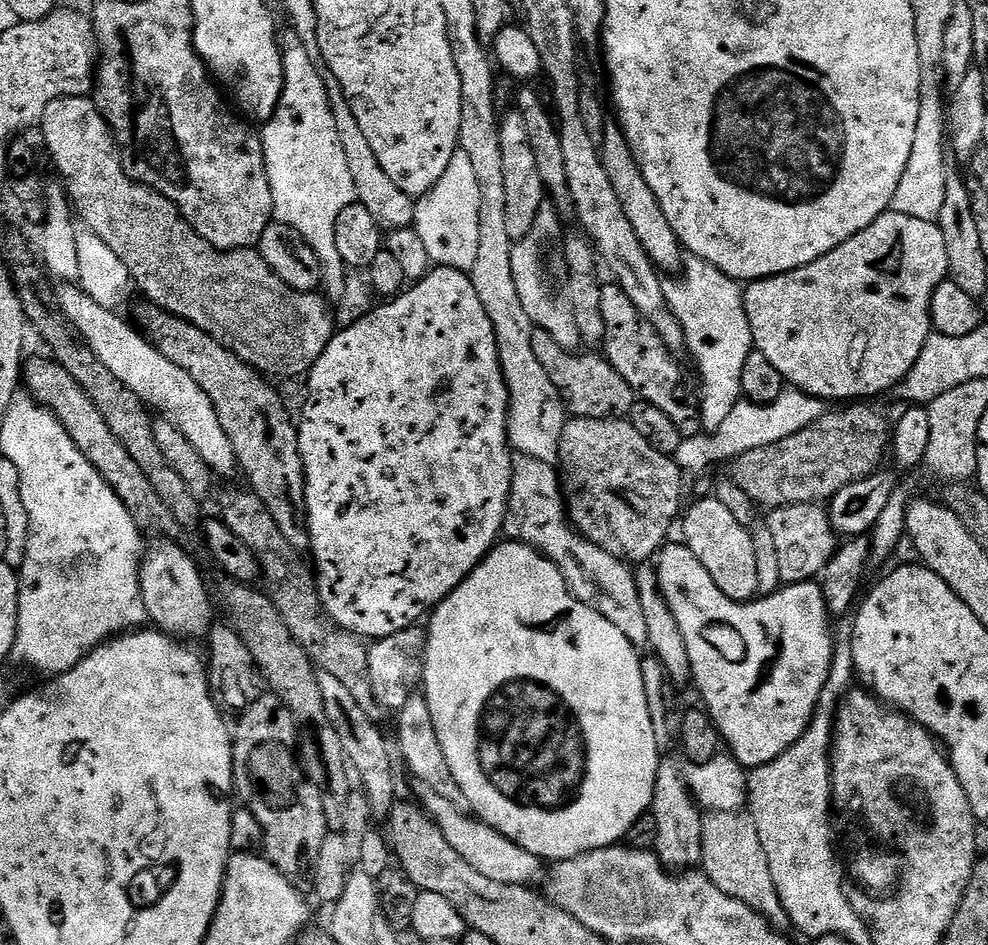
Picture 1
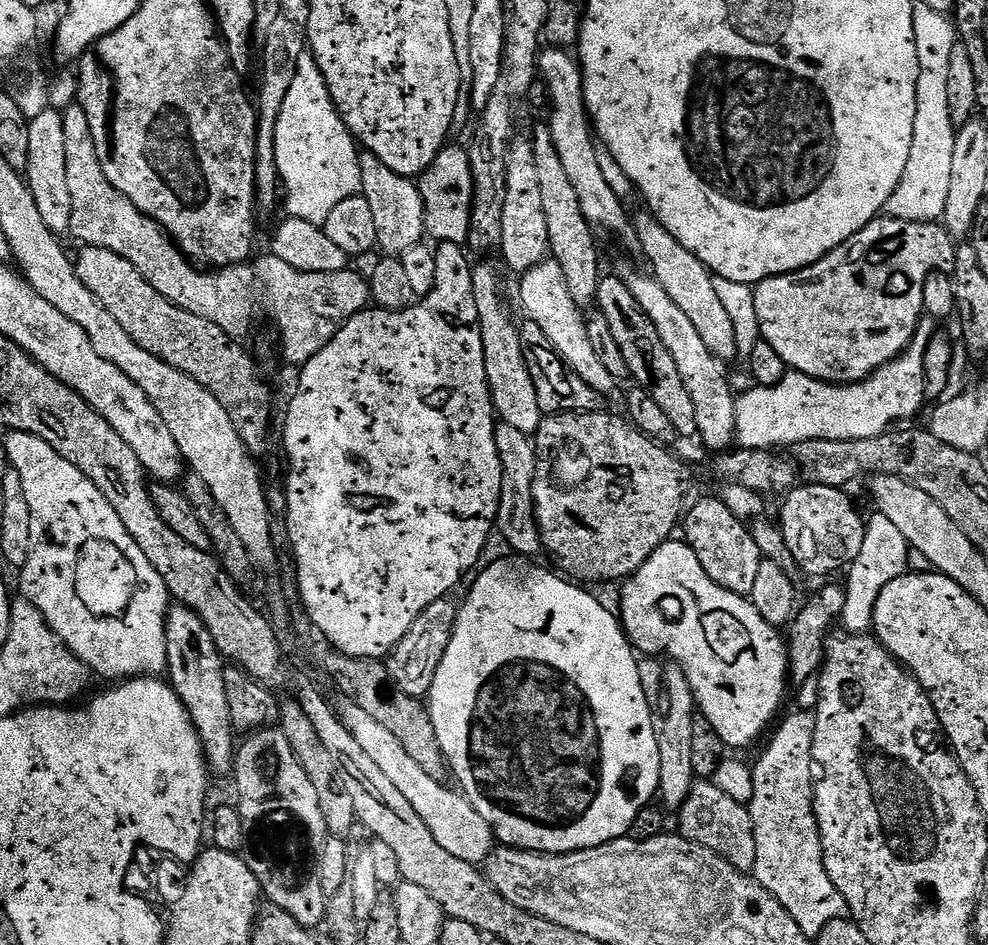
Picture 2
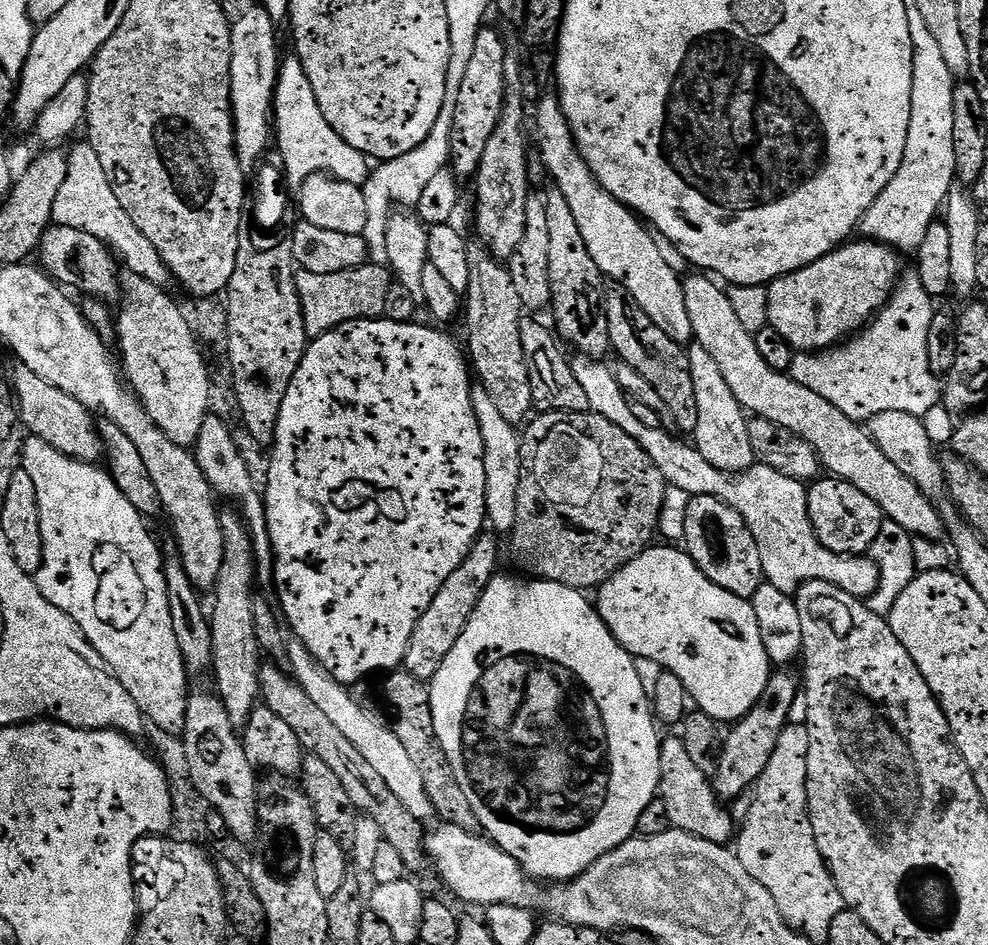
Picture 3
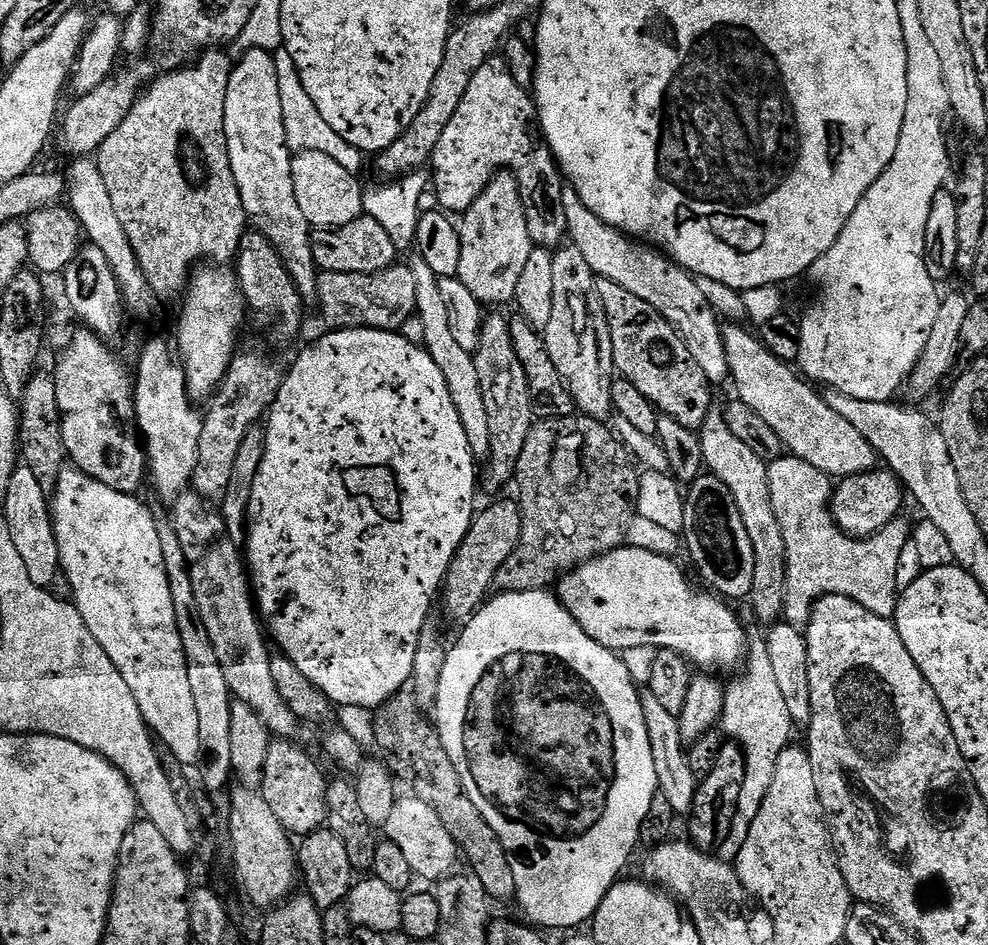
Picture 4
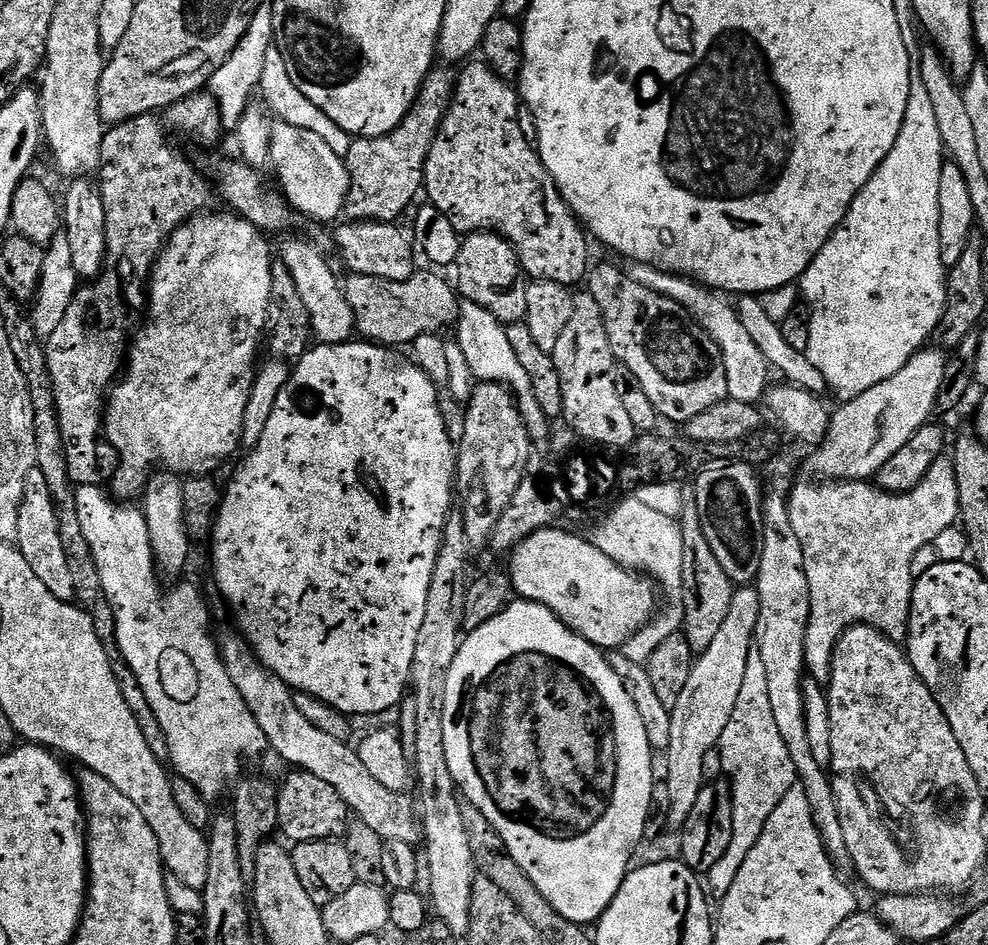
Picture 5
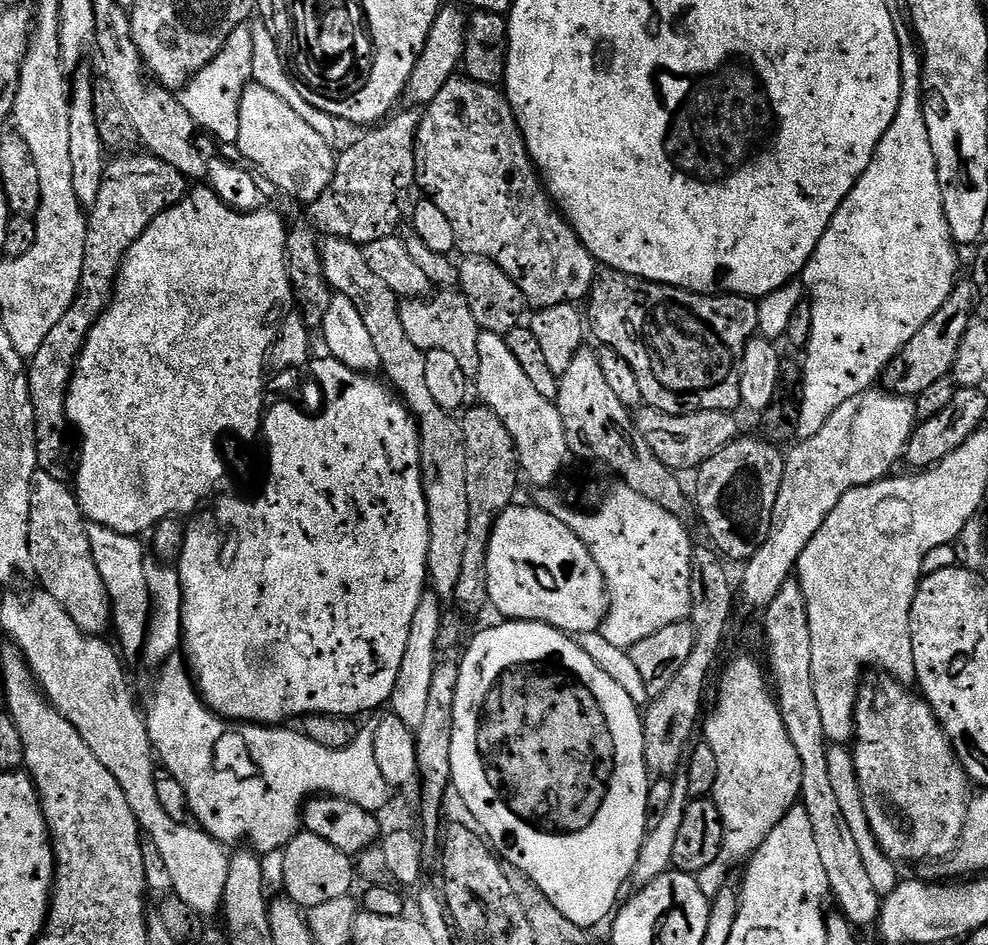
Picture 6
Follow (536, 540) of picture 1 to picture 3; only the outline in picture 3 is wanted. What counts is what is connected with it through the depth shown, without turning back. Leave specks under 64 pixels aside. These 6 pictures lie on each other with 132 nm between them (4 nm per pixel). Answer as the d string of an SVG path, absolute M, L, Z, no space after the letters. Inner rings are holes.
M479 382L473 383L472 401L474 402L474 418L478 418L478 430L481 431L484 447L484 465L486 466L486 506L484 514L489 525L497 528L497 533L511 533L514 522L518 518L518 482L522 458L520 457L521 433L517 425L506 422L498 411L490 394Z

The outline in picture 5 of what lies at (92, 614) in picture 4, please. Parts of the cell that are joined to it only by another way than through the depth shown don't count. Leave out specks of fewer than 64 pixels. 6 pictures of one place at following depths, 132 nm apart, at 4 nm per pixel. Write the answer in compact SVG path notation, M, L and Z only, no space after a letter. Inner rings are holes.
M99 483L79 485L76 488L76 505L78 522L82 522L82 534L86 542L90 542L90 554L94 554L98 578L102 578L102 590L112 607L116 644L122 650L122 658L130 670L134 670L134 678L138 678L138 686L142 686L142 694L146 694L150 710L154 710L158 723L162 725L162 734L166 734L166 742L170 746L170 764L175 775L186 778L186 782L194 782L194 786L198 786L198 794L210 802L216 802L224 792L224 784L231 785L241 775L240 756L267 753L268 740L258 722L254 722L250 706L246 706L242 694L238 694L238 686L230 682L230 674L220 658L217 641L212 641L208 633L208 604L203 594L192 584L176 584L173 588L160 585L162 580L152 557L143 511L131 503L117 502L100 487Z

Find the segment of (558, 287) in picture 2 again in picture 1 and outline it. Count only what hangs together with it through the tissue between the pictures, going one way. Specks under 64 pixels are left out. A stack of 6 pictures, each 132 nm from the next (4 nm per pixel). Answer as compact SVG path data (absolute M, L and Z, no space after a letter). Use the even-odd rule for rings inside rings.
M544 202L534 218L534 224L530 226L530 232L512 245L510 271L514 274L514 286L518 286L518 298L522 301L522 307L526 310L530 322L535 327L546 330L546 334L550 334L550 338L554 338L558 346L576 350L581 347L582 341L578 326L574 322L574 314L567 303L560 301L559 304L552 297L551 290L544 285L544 240L550 239L551 236L561 235L560 223L562 223L562 217L556 205Z

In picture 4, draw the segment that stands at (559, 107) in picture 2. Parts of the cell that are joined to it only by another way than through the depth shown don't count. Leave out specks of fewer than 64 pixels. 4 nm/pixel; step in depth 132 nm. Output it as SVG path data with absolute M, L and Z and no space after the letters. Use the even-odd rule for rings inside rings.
M570 186L564 189L562 206L566 210L571 243L582 250L596 277L618 282L618 286L630 290L630 294L638 294L642 302L650 302L650 306L654 306L654 310L658 310L658 314L662 314L662 318L669 320L676 328L676 333L686 342L690 354L694 354L694 362L702 366L702 374L706 374L709 384L719 386L723 380L727 381L730 373L722 320L711 308L705 295L698 290L692 273L668 259L663 252L602 222L602 218L587 208Z

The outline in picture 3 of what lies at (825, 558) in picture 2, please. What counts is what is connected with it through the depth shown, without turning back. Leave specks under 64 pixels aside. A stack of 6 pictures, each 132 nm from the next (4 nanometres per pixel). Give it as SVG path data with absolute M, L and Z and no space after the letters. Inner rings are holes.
M820 478L808 488L808 509L810 522L816 531L818 542L826 546L826 550L834 550L834 554L843 556L863 556L869 551L882 524L886 519L884 511L874 502L874 498L862 494L858 486L845 480Z

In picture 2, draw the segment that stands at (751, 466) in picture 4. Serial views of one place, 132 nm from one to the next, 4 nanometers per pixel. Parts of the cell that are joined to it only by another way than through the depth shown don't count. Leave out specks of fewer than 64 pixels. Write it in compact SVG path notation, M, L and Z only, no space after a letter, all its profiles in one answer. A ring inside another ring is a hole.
M624 264L618 269L618 275L624 284L634 294L638 306L650 318L654 330L658 330L658 338L662 338L662 346L670 350L670 358L674 358L674 366L678 366L678 374L682 374L682 386L690 393L694 401L694 418L698 422L696 431L698 440L708 448L713 448L713 453L719 454L733 447L736 439L736 396L728 385L728 372L725 361L719 360L702 342L698 330L686 318L686 314L662 290L655 276L647 271L636 272L632 264ZM645 272L645 273L644 273Z

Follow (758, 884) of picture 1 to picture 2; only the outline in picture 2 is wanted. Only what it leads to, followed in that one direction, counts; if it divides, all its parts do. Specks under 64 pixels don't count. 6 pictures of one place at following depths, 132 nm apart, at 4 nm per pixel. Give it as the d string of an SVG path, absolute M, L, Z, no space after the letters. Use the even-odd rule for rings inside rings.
M700 778L693 783L686 802L678 809L678 816L679 835L698 846L706 846L706 850L714 850L714 854L726 858L726 862L730 862L730 866L734 866L739 872L752 872L756 843L751 811L745 805L734 802L734 798L722 794L722 790L718 790L711 779Z

